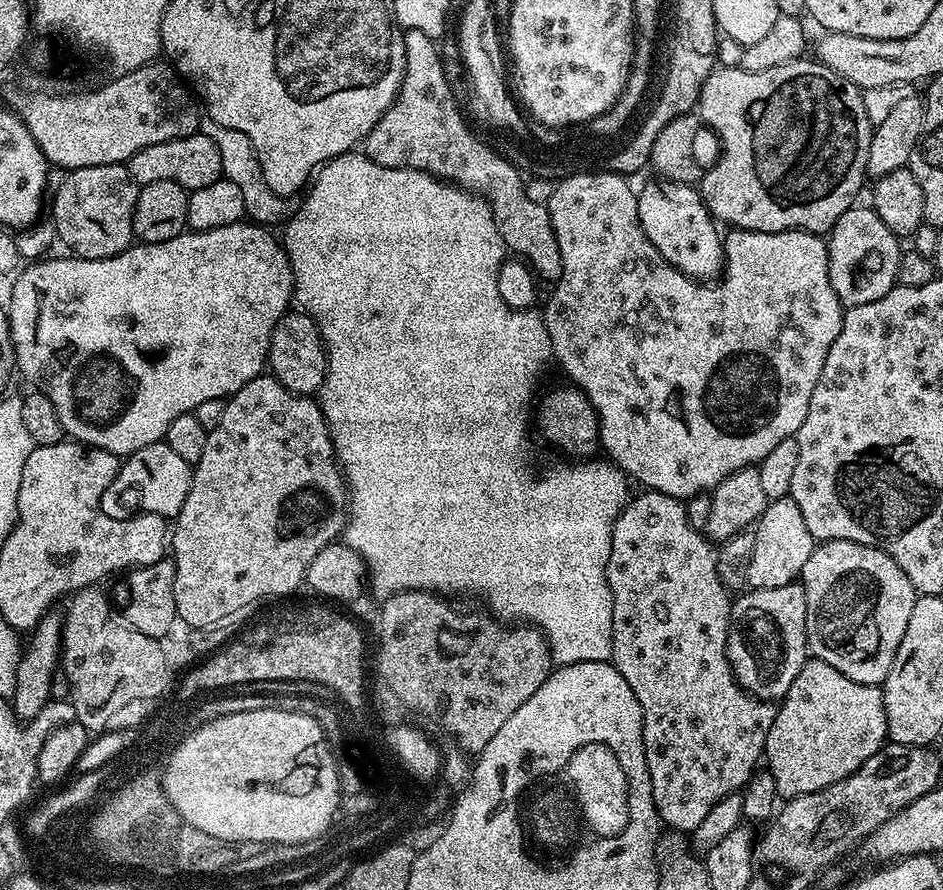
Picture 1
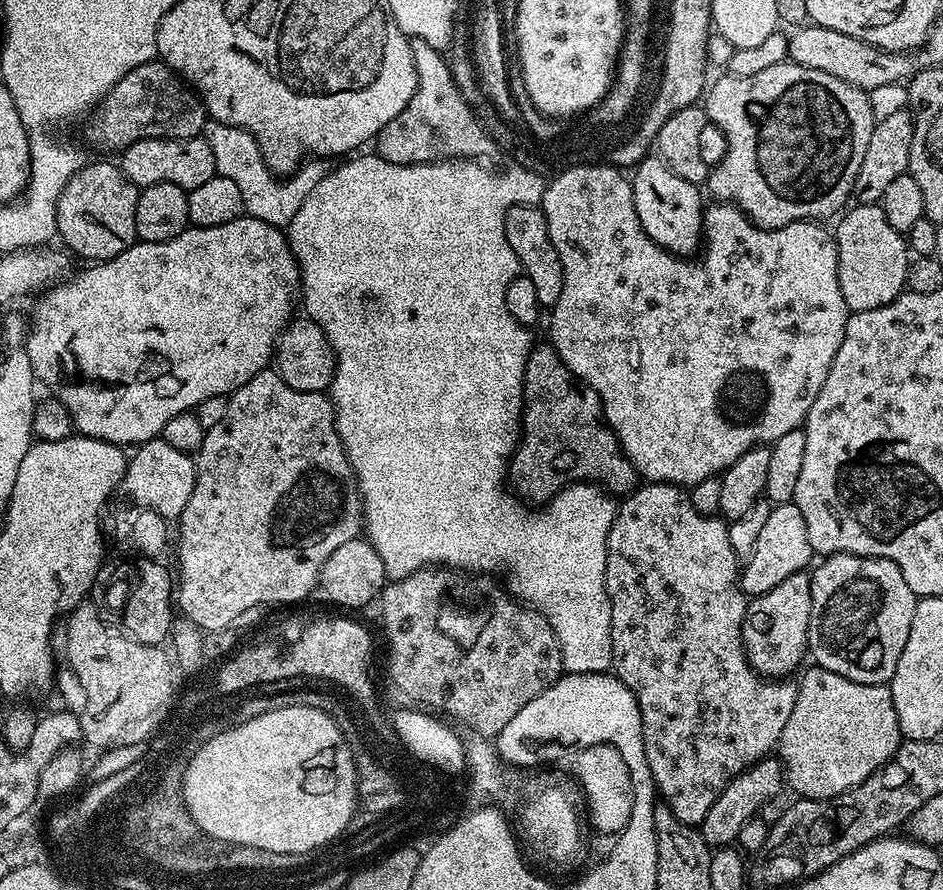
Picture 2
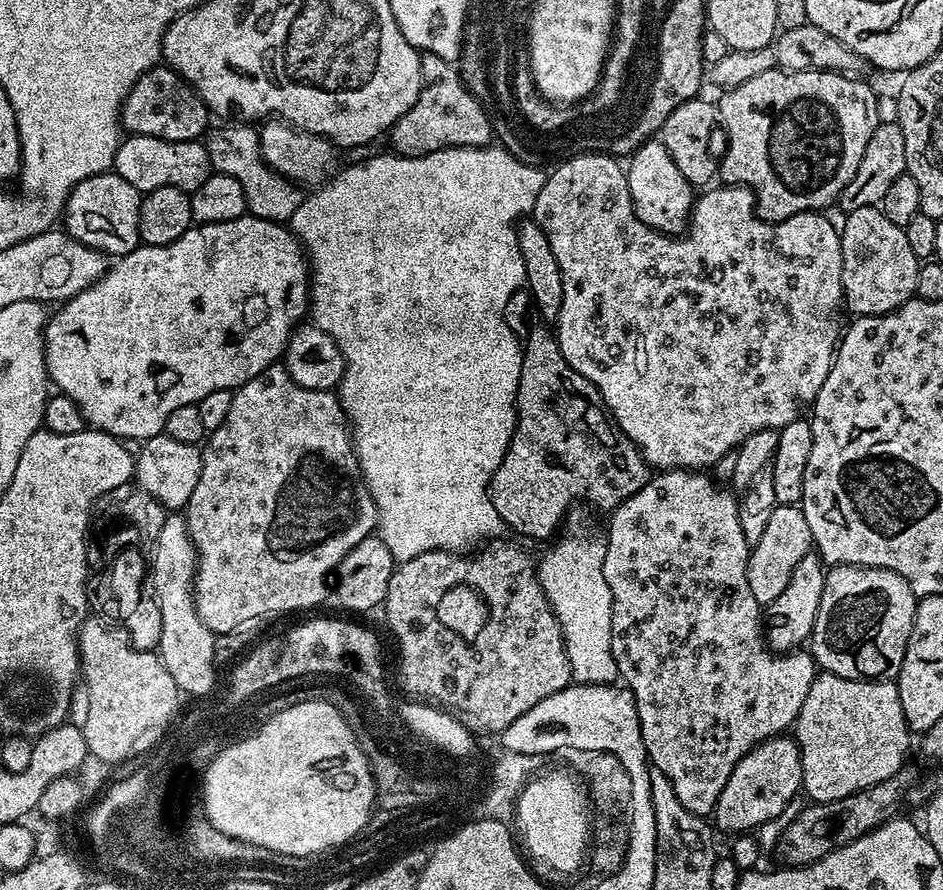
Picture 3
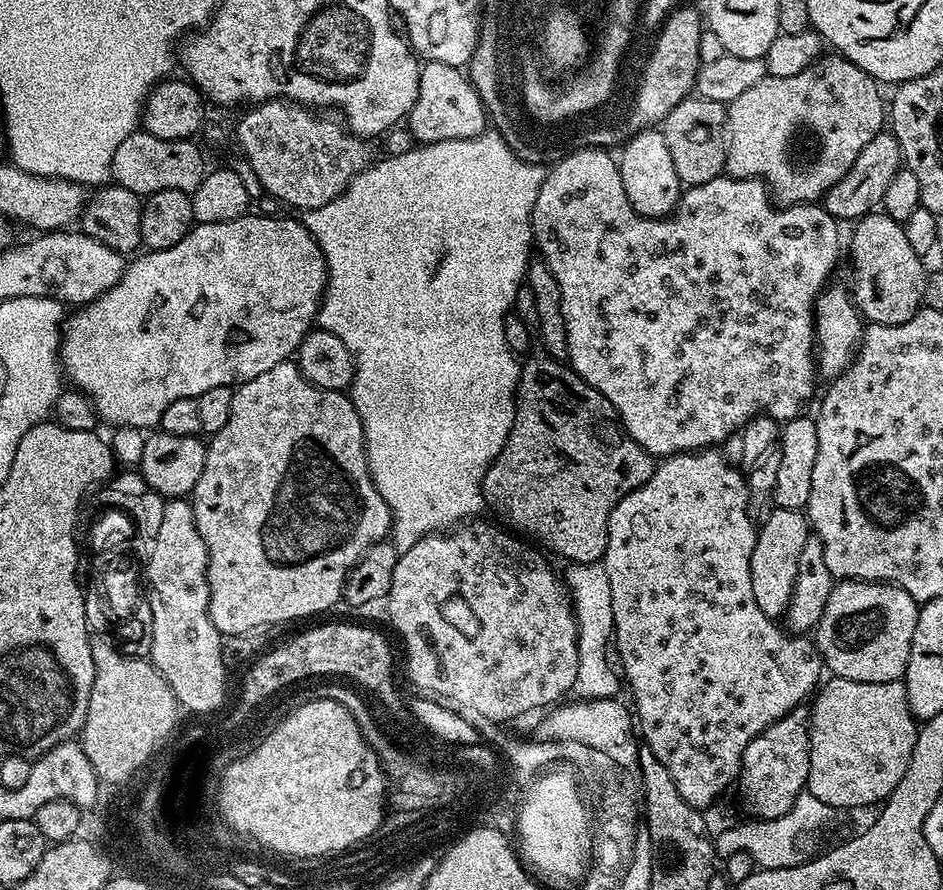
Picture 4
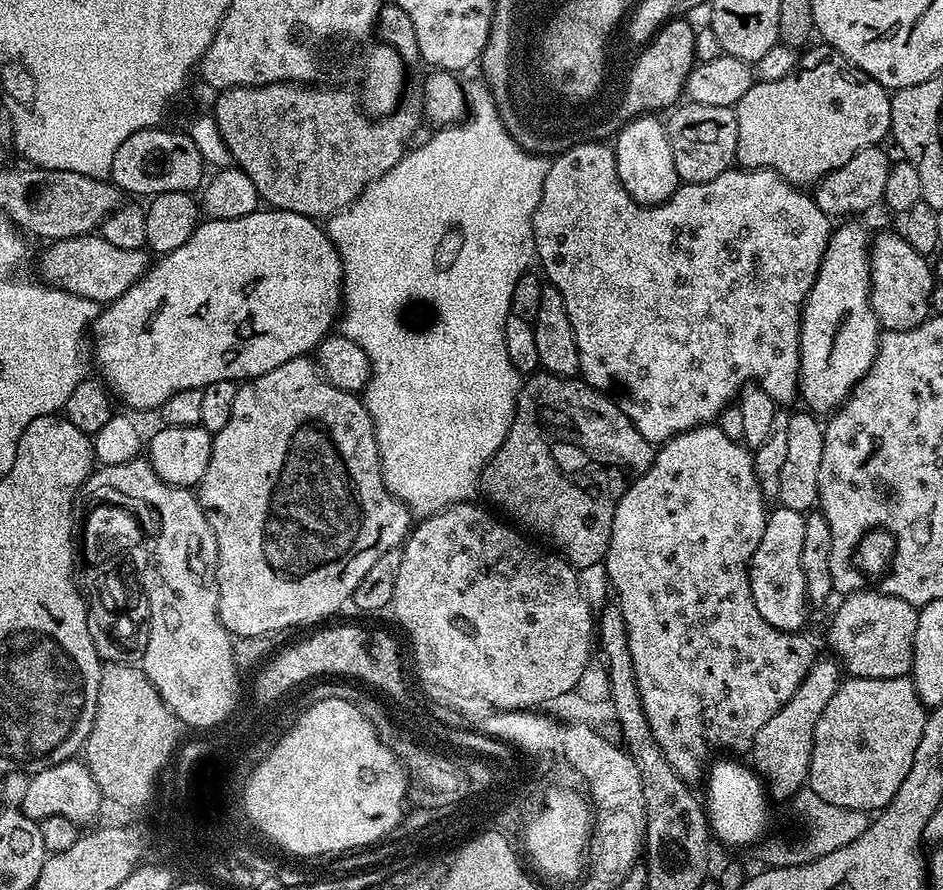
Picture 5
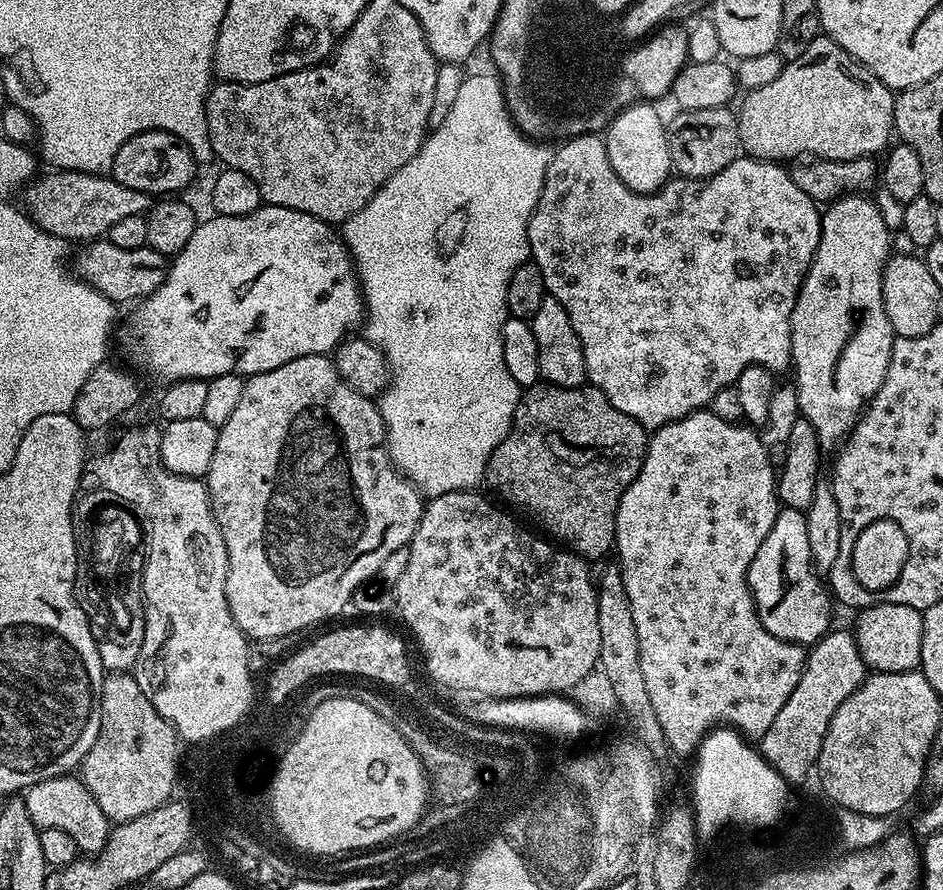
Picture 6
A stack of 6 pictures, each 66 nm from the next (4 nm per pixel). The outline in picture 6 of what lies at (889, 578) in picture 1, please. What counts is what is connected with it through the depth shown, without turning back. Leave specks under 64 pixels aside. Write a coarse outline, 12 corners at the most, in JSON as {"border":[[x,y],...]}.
{"border":[[876,602],[854,627],[869,669],[911,672],[922,654],[921,609]]}

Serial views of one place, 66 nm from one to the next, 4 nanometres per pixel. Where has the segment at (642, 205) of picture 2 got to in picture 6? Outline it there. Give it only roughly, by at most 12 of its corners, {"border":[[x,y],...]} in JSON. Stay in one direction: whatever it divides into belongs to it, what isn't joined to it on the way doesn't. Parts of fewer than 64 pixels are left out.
{"border":[[655,103],[623,108],[602,136],[627,188],[658,191],[674,172]]}

